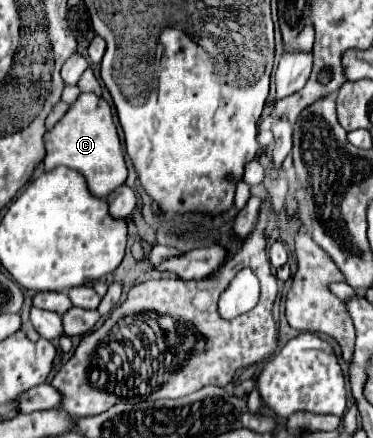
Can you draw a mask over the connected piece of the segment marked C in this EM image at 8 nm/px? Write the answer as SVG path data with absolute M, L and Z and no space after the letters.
M80 94L78 100L72 104L72 108L66 112L66 116L56 122L56 126L44 134L44 168L52 170L56 166L68 166L72 170L78 170L88 184L88 190L96 198L106 198L110 192L114 192L118 186L126 182L128 168L124 162L120 138L112 120L112 110L104 98L98 98L96 94Z

